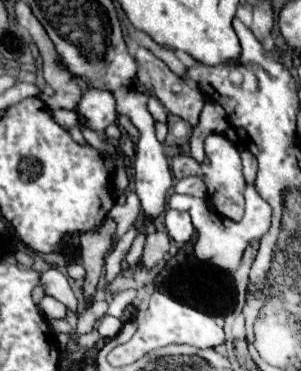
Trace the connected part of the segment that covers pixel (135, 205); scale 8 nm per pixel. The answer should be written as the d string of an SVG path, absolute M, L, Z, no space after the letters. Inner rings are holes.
M128 191L128 201L126 205L114 205L110 209L110 217L116 221L116 239L120 239L126 231L130 231L136 225L136 219L142 215L140 209L140 199Z

